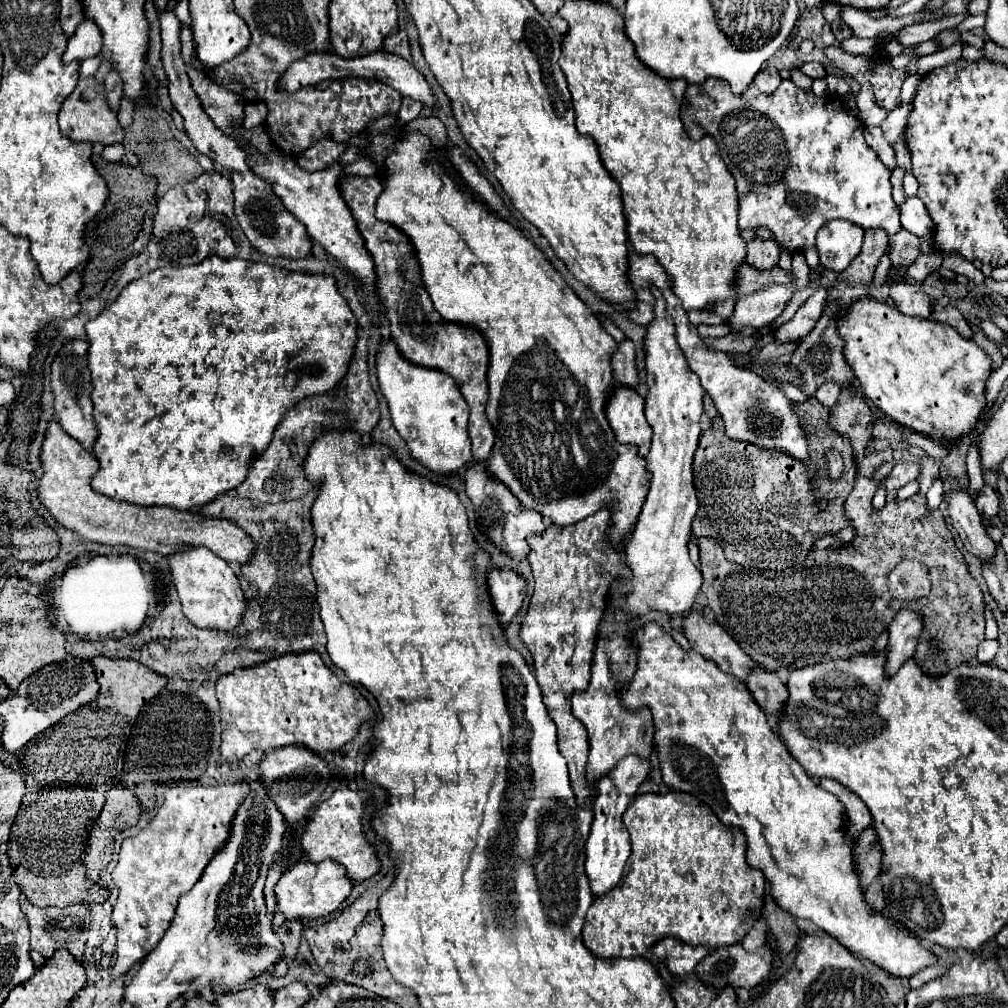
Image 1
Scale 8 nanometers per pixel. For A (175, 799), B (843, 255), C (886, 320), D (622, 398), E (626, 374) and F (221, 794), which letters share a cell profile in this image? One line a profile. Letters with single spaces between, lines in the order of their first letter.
A F
B
C
D
E

